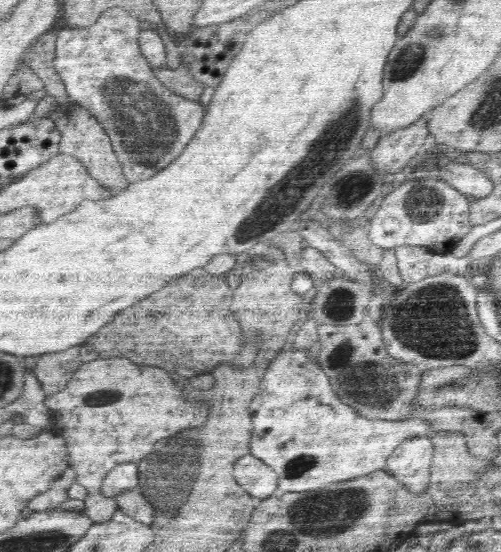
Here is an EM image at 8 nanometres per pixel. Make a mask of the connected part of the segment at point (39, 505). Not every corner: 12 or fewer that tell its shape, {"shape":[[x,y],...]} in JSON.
{"shape":[[69,467],[27,504],[27,513],[57,510],[70,499],[76,472]]}

